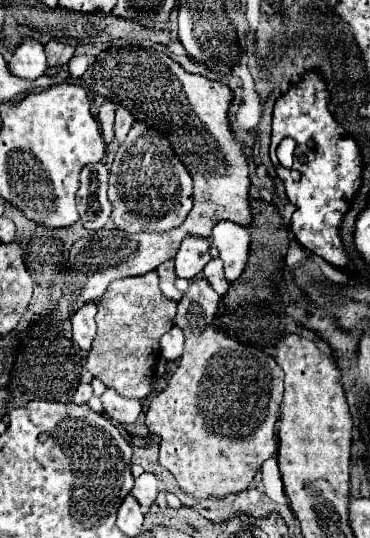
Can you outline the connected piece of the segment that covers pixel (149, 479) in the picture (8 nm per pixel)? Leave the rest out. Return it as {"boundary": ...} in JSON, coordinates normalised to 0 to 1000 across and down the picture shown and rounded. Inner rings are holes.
{"boundary":[[[386,879],[381,887],[365,890],[365,905],[354,920],[376,931],[381,942],[403,946],[424,924],[424,890],[414,879]]]}

